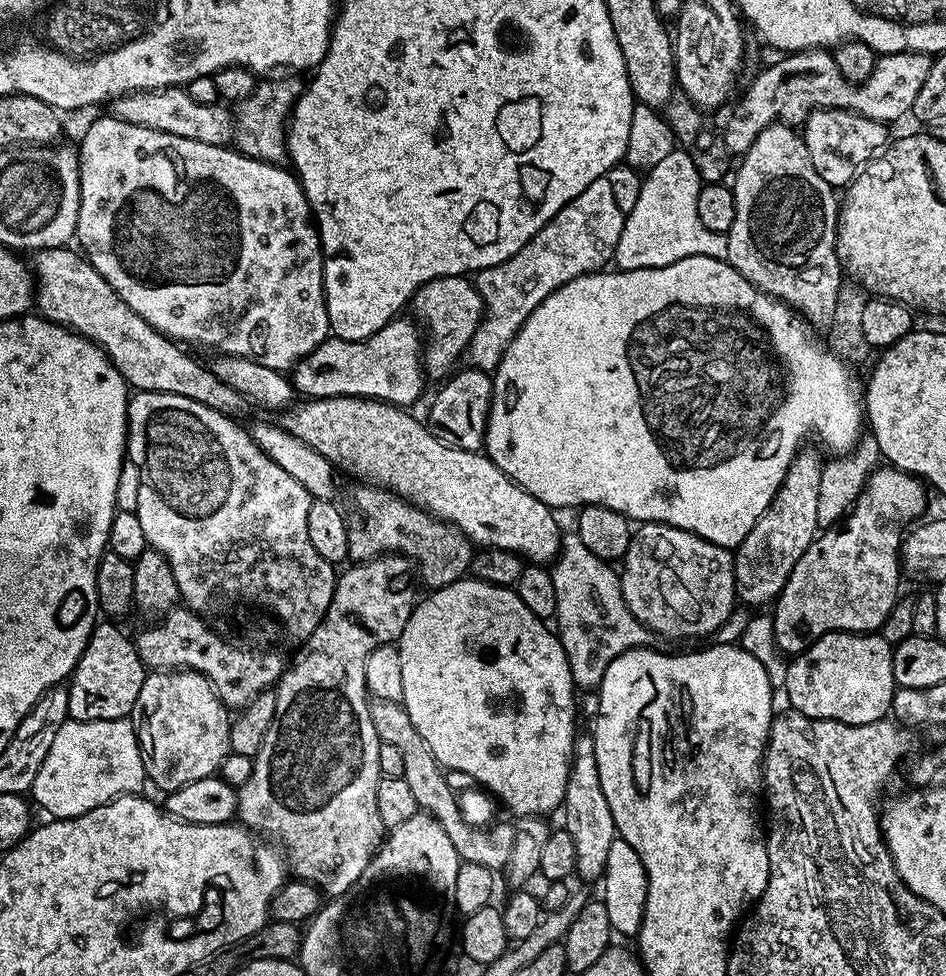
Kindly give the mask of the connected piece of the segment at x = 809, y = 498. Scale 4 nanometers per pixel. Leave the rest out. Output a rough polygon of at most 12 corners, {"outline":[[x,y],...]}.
{"outline":[[797,452],[734,549],[741,605],[771,605],[816,539],[825,461]]}

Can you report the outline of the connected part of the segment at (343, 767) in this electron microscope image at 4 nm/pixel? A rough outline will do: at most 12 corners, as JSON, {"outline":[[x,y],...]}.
{"outline":[[413,561],[345,567],[236,794],[328,898],[386,836],[366,658]]}

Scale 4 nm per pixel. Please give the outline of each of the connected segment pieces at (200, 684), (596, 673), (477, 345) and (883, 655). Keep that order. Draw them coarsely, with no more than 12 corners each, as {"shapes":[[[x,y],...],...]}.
{"shapes":[[[152,670],[130,717],[164,794],[220,771],[230,712],[191,670]],[[563,537],[554,624],[580,690],[654,633],[617,569]],[[595,180],[518,254],[475,273],[467,363],[495,373],[543,300],[615,257],[625,215]],[[831,632],[791,657],[791,711],[869,724],[892,711],[893,645]]]}

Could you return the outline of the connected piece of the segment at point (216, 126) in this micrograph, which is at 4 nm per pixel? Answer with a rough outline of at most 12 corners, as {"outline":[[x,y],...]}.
{"outline":[[183,87],[111,101],[120,119],[194,142],[227,145],[234,116]]}

